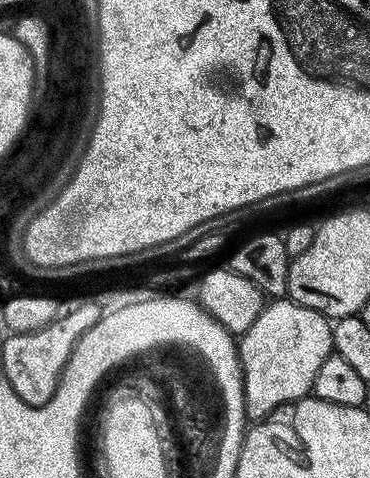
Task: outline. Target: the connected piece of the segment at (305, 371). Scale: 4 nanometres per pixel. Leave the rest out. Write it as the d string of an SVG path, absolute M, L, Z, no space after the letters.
M292 300L270 301L255 320L255 324L251 324L251 328L247 328L247 332L239 338L237 356L241 363L241 384L245 388L244 417L253 418L249 420L260 420L272 410L306 397L313 389L315 372L319 372L319 364L323 364L323 360L327 360L332 353L334 348L330 319Z

